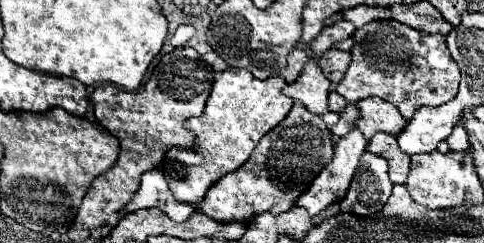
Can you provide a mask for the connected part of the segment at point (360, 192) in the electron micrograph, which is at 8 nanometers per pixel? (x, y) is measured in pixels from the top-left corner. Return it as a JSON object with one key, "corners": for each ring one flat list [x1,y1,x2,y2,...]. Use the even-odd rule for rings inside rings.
{"corners":[[365,152,351,186,339,204,341,212,353,212,357,216,375,214,387,204,391,190,393,184,387,176,387,162,383,156]]}

